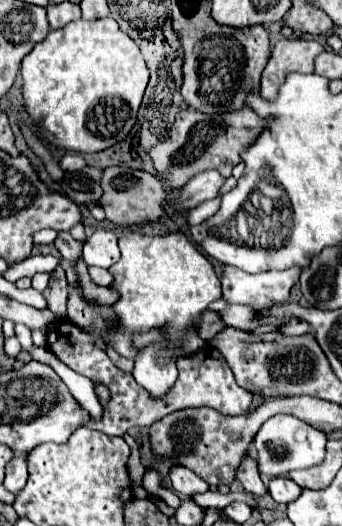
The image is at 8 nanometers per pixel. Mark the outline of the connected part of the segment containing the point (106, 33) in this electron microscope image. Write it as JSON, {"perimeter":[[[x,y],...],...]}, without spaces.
{"perimeter":[[[109,16],[91,22],[79,18],[69,22],[65,28],[51,30],[45,42],[39,42],[35,50],[23,58],[21,76],[23,106],[39,136],[57,148],[65,148],[77,154],[101,152],[125,140],[137,120],[137,110],[149,82],[149,70],[139,46],[125,32],[121,32],[117,22]]]}

